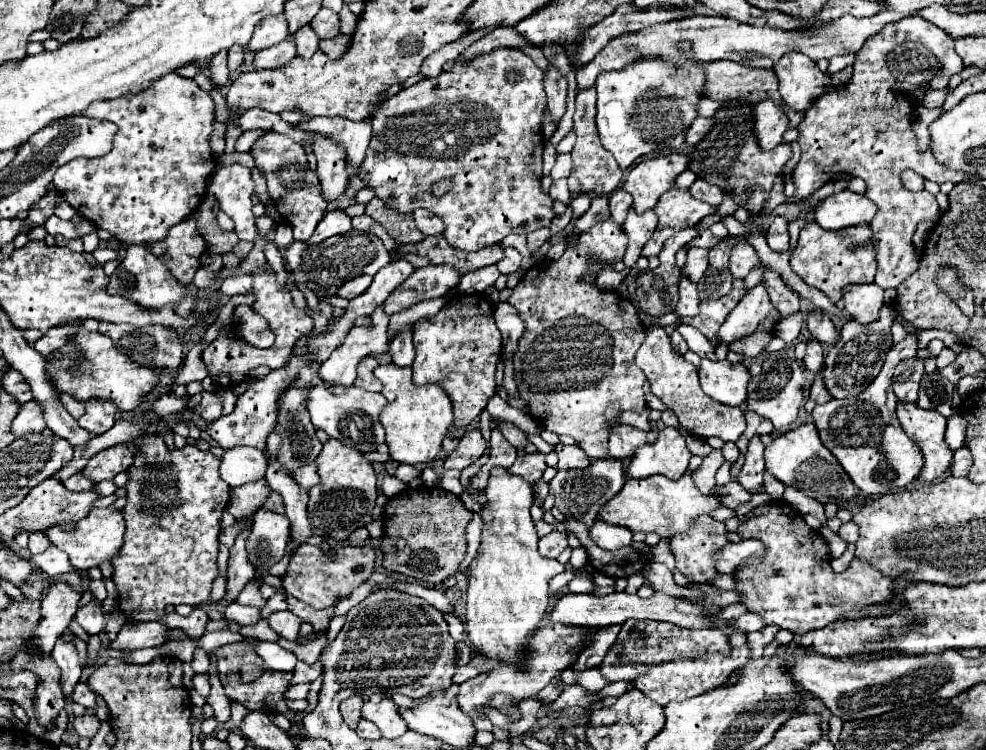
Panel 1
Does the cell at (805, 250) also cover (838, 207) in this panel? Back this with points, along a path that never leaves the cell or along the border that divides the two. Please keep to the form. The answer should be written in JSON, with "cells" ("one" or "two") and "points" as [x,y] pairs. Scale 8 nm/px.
{"cells":"two","points":[[814,221],[818,223],[818,226],[827,231],[838,231],[850,226],[870,223]]}

